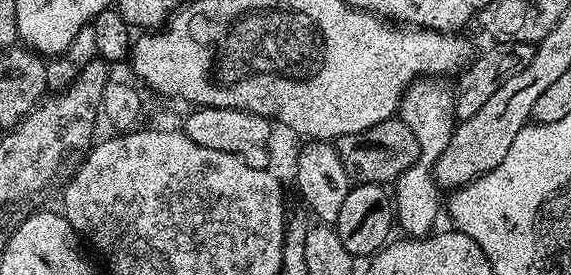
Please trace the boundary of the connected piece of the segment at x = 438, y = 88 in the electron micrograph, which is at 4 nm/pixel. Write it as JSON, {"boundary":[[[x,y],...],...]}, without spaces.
{"boundary":[[[422,78],[412,82],[402,97],[399,109],[400,119],[411,127],[415,140],[419,143],[419,158],[395,182],[393,190],[395,199],[395,216],[398,225],[406,231],[406,235],[420,238],[434,229],[434,222],[443,206],[441,188],[433,176],[433,168],[438,158],[450,144],[450,138],[457,125],[456,112],[453,109],[454,95],[441,86],[440,81],[433,78]]]}

